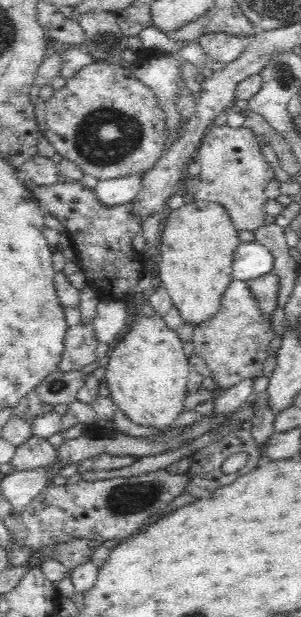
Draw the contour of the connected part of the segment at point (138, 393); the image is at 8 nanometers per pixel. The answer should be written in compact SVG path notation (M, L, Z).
M140 318L130 334L122 340L122 344L111 352L110 362L106 365L106 382L109 387L110 397L119 407L119 410L138 426L155 427L156 430L165 431L174 426L174 422L180 418L180 414L187 410L184 400L188 396L189 359L184 355L183 343L178 339L175 330L168 328L161 318Z

